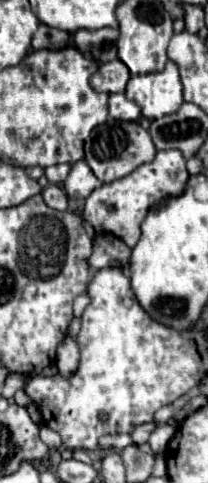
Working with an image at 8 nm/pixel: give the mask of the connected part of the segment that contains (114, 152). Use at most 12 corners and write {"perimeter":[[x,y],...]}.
{"perimeter":[[112,118],[92,130],[84,160],[106,184],[152,162],[138,122]]}

